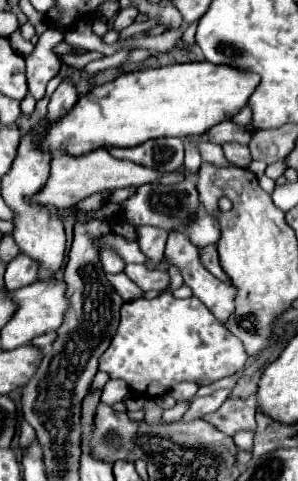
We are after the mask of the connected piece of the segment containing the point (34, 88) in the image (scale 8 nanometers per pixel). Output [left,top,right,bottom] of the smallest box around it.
[25,28,64,100]

